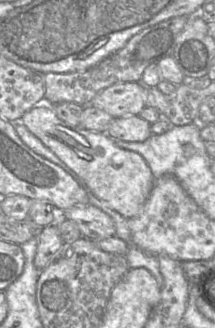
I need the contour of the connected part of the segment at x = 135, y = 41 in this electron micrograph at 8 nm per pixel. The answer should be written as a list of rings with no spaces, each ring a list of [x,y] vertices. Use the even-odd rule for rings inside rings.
[[[188,16],[170,18],[147,27],[134,35],[118,51],[86,71],[71,73],[45,73],[44,102],[54,105],[61,102],[73,102],[86,106],[103,89],[125,82],[140,82],[144,70],[161,59],[172,56],[176,39],[184,29]]]

